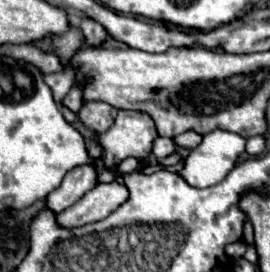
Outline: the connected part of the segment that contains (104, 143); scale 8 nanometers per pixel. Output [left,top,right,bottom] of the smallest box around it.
[98,110,158,166]

